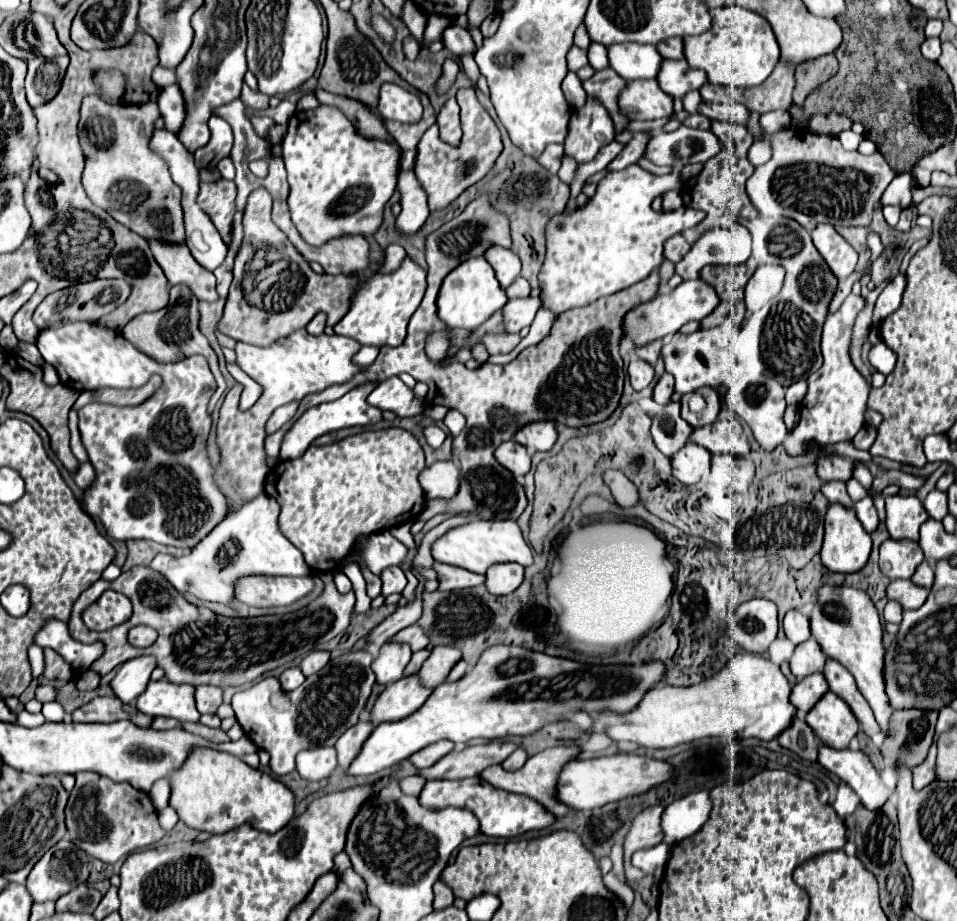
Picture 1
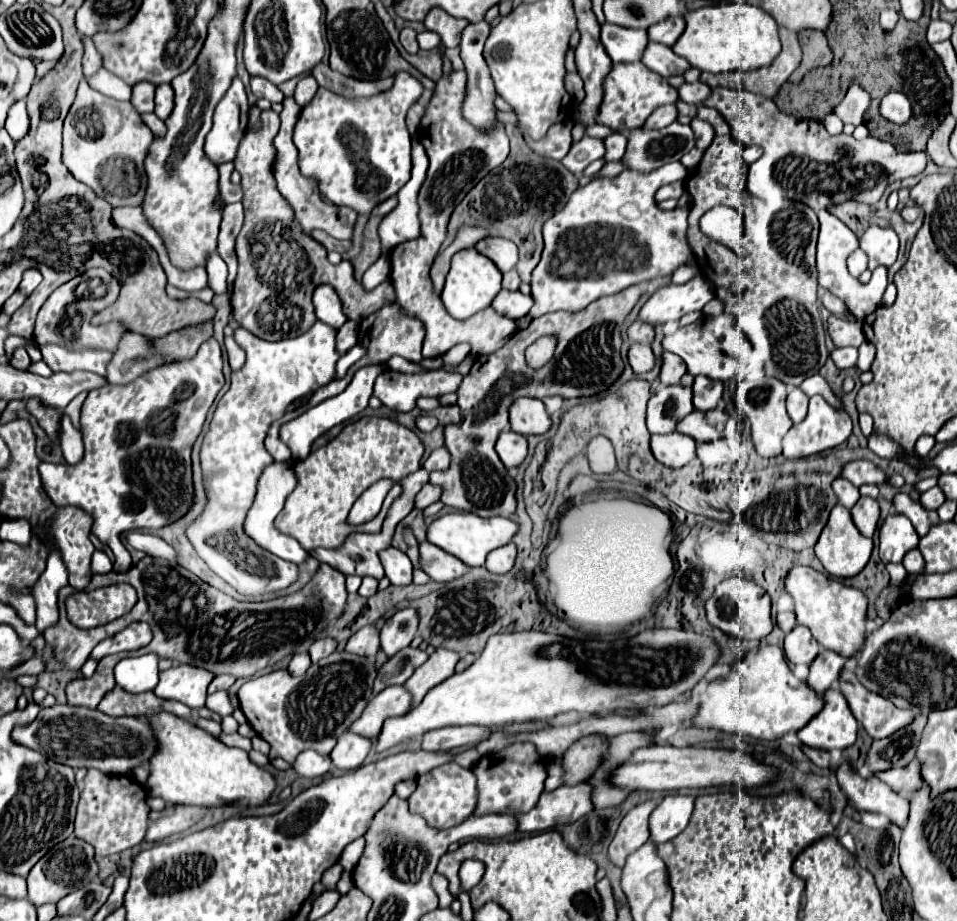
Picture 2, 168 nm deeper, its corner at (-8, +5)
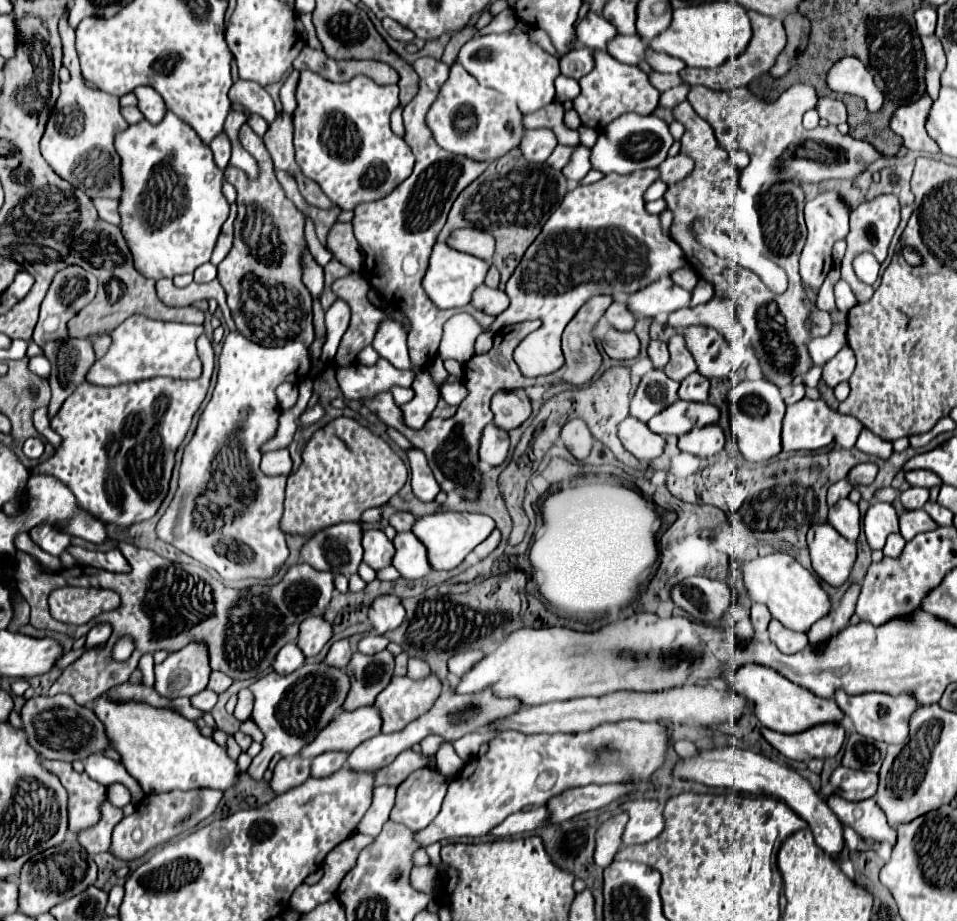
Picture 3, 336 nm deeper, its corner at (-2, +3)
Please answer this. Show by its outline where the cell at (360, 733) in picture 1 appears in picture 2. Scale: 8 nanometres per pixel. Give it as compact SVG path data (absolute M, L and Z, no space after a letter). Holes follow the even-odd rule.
M345 731L345 735L341 735L341 739L337 739L337 745L329 753L329 757L331 757L333 767L337 767L341 771L351 771L351 769L357 769L363 765L369 751L371 751L371 739Z

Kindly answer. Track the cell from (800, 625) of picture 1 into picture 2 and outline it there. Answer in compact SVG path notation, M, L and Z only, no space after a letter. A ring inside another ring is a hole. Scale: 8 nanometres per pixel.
M779 611L775 615L775 625L785 633L791 631L795 627L795 613L793 611Z

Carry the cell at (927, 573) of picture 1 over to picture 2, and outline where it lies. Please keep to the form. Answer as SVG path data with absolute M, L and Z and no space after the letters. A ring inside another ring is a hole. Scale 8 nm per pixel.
M919 549L907 551L905 553L905 559L901 563L907 569L907 573L919 573L919 571L923 571L923 557L921 557Z

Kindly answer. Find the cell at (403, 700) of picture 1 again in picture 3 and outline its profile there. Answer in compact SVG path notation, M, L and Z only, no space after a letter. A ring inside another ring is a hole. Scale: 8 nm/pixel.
M375 705L359 707L355 711L341 711L323 733L313 741L313 745L307 745L301 757L317 757L325 751L353 751L363 741L375 737L381 731L383 719L381 711Z

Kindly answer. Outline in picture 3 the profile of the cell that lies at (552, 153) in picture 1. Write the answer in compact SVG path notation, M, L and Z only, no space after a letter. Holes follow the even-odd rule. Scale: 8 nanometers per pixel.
M525 129L519 149L531 163L545 163L557 147L557 135L551 129Z

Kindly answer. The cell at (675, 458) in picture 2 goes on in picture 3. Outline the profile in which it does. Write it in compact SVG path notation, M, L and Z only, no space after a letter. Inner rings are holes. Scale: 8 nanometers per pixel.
M627 417L623 425L619 425L619 439L639 461L653 461L663 455L667 447L667 441L661 435L655 435L647 425L633 417Z

